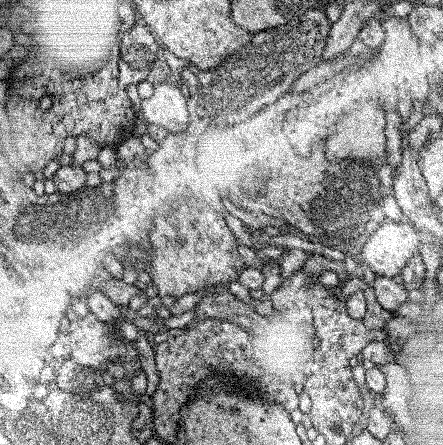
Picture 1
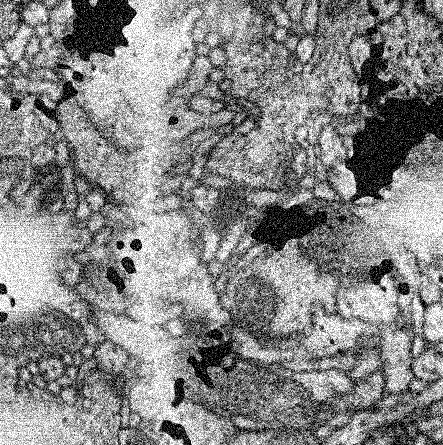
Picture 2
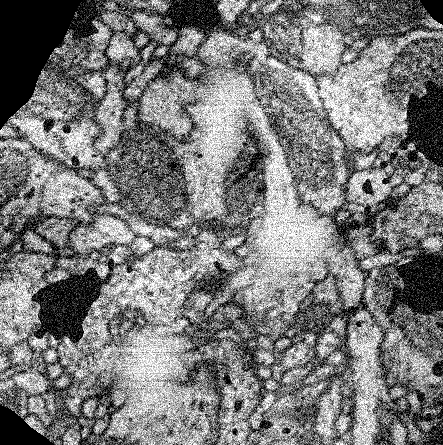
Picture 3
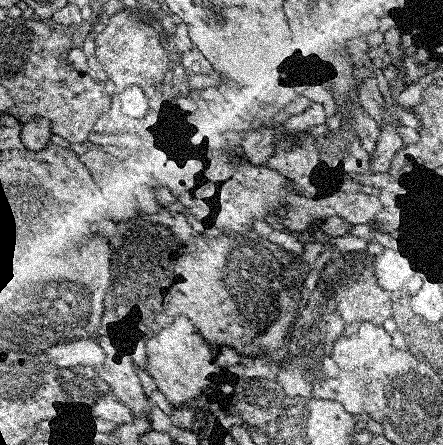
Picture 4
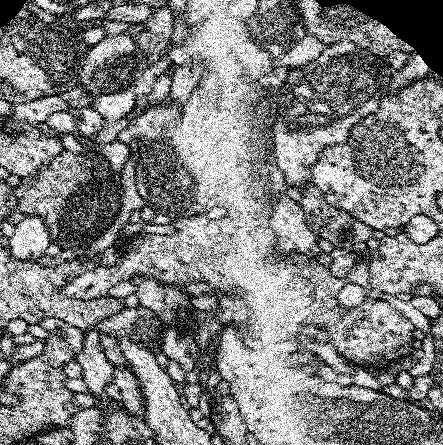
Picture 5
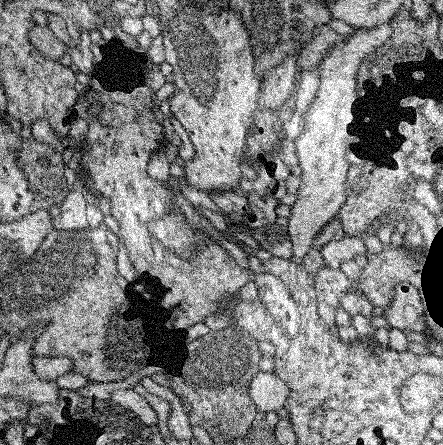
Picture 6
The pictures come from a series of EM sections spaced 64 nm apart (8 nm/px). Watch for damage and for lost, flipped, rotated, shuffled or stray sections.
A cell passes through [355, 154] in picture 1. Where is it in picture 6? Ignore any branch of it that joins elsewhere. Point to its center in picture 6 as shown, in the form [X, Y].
[15, 379]

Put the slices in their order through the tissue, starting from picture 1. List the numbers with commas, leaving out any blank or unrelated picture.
1, 2, 3, 4, 5, 6

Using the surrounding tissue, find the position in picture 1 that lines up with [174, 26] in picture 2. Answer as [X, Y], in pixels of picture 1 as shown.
[286, 444]

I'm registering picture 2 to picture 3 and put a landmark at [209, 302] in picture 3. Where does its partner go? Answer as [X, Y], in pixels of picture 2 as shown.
[197, 199]

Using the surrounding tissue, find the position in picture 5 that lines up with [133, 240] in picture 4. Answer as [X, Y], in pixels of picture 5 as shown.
[261, 191]

